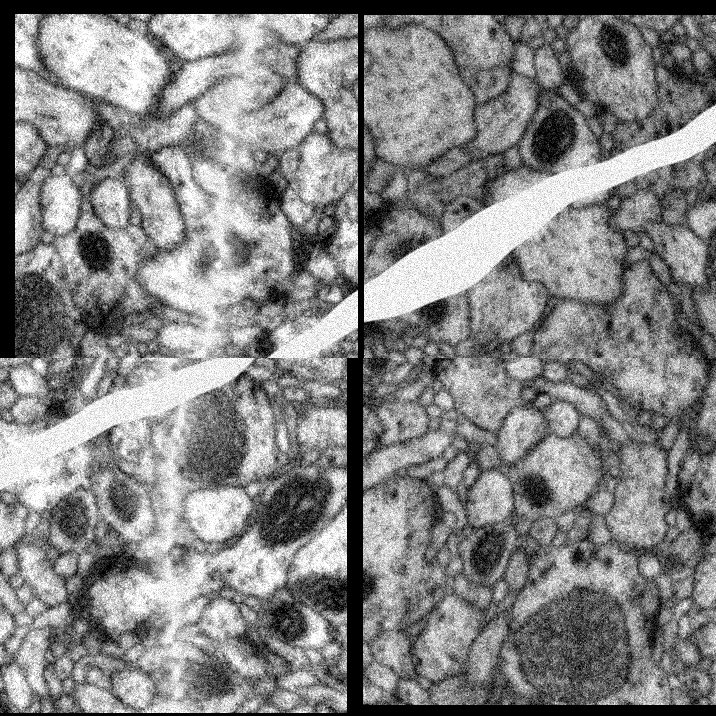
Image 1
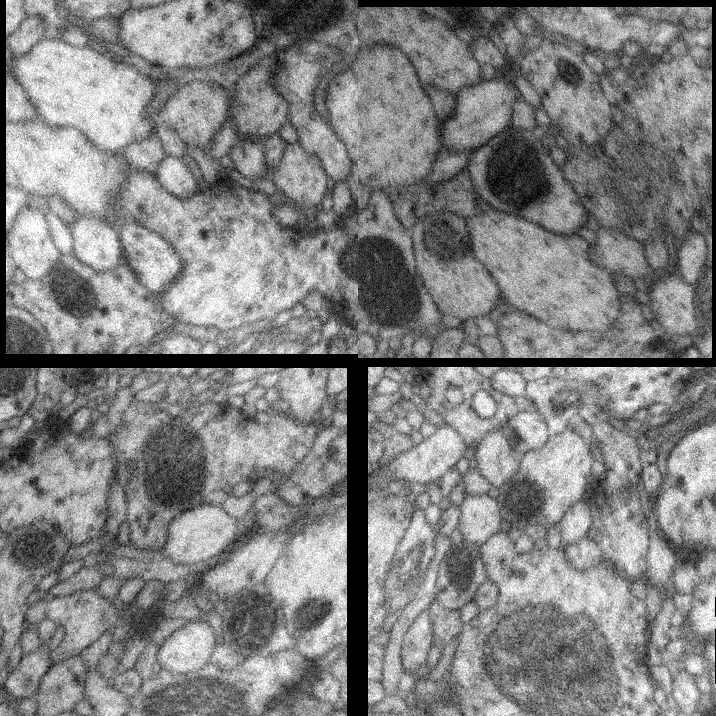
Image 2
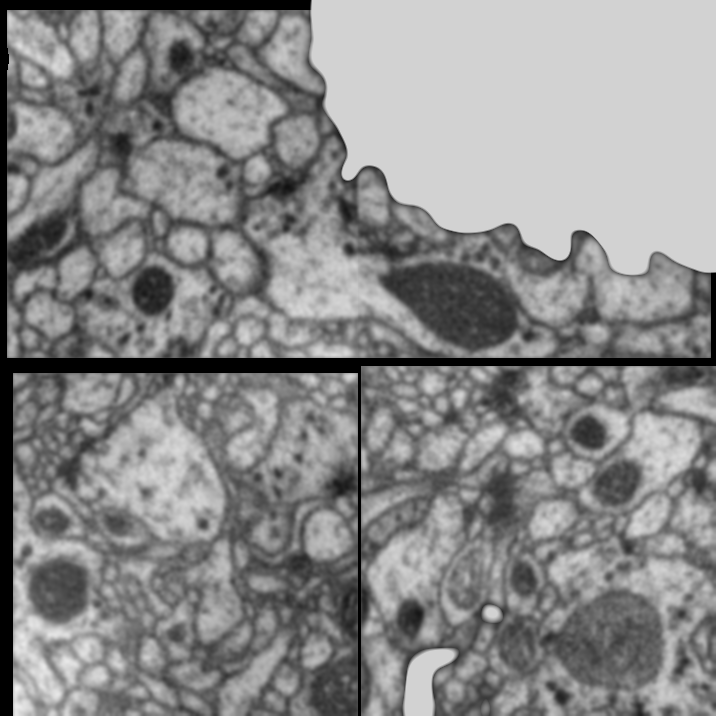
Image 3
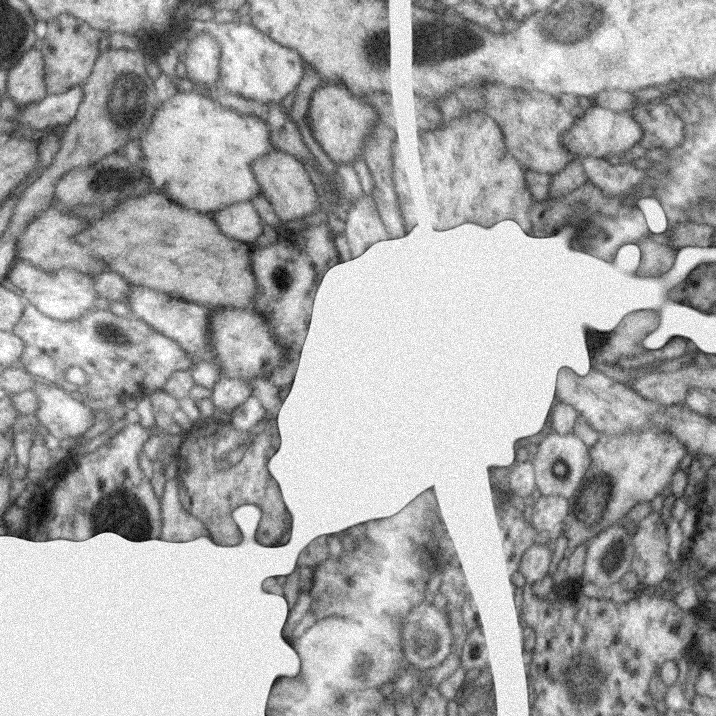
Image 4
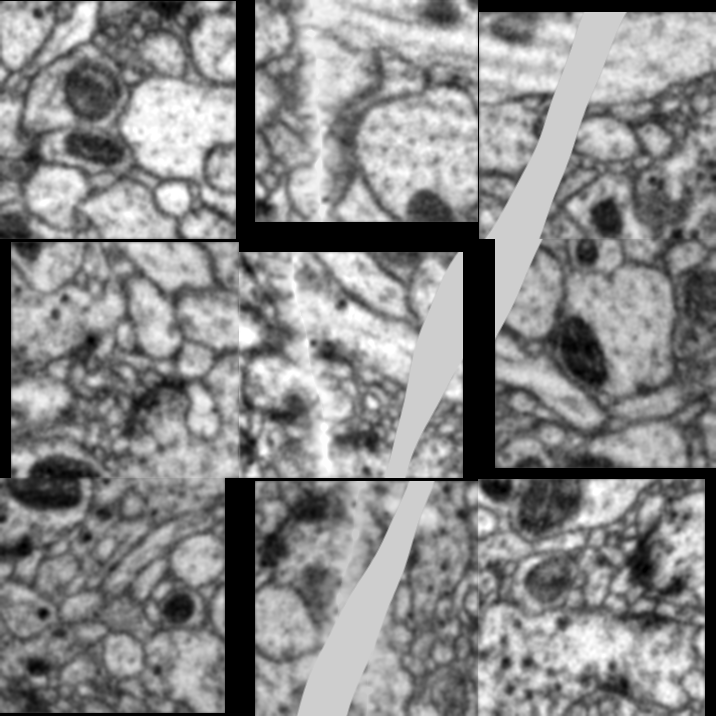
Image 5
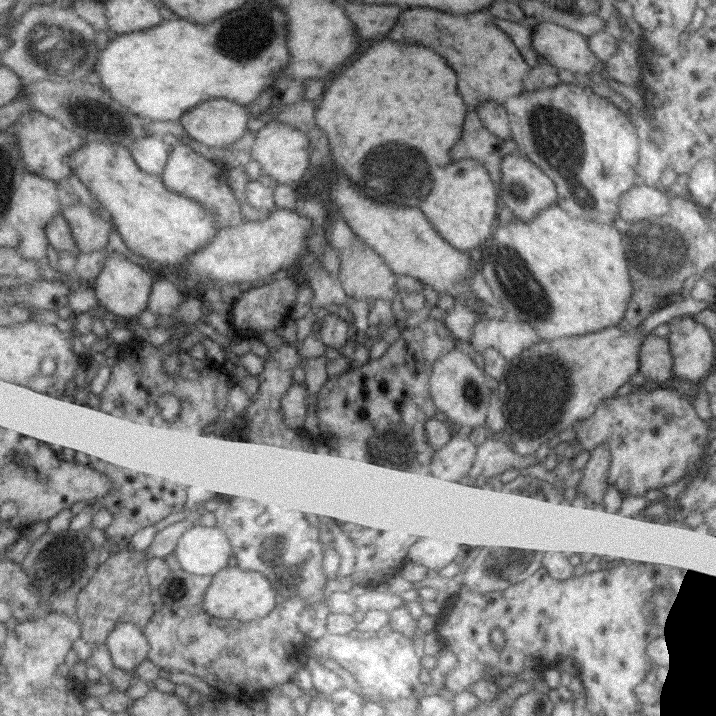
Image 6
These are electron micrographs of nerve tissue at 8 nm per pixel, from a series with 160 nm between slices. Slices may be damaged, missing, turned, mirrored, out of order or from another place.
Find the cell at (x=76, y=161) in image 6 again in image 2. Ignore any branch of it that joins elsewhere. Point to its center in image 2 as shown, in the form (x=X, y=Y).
(x=36, y=157)

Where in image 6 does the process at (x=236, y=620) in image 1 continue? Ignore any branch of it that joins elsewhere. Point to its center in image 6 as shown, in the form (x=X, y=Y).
(x=126, y=644)

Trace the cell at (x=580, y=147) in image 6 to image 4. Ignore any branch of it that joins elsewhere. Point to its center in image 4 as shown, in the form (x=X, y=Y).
(x=619, y=180)

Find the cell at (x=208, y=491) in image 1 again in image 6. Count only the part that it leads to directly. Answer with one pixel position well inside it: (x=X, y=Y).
(x=202, y=551)

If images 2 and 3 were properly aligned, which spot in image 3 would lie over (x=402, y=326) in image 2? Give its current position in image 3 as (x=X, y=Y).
(x=480, y=347)

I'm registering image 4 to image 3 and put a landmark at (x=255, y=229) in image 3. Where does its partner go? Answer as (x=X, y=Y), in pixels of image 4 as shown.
(x=243, y=292)

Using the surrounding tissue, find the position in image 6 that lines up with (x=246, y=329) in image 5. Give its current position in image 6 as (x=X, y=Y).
(x=229, y=260)

